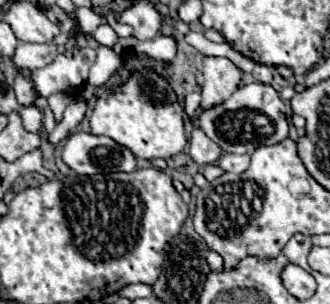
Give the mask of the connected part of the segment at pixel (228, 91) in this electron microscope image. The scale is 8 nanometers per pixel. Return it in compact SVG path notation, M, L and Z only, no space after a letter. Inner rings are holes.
M204 57L204 87L202 87L202 109L222 105L240 85L242 71L224 57Z

